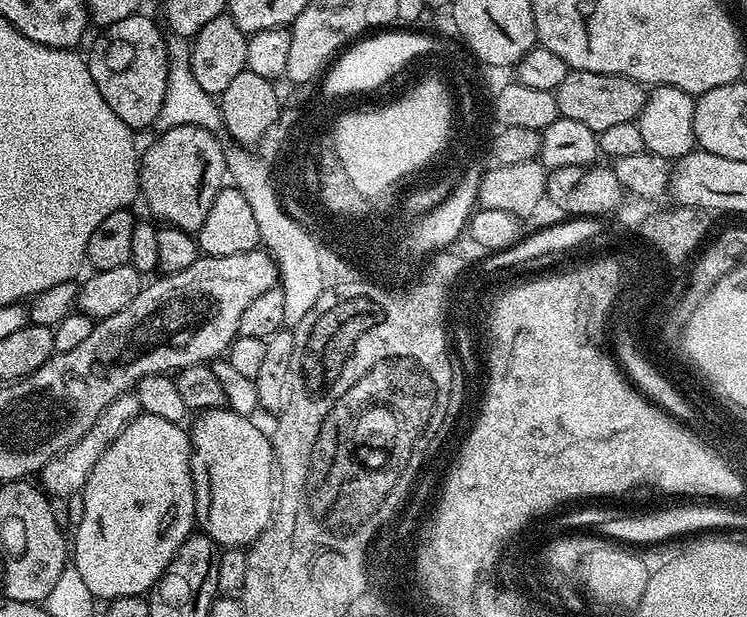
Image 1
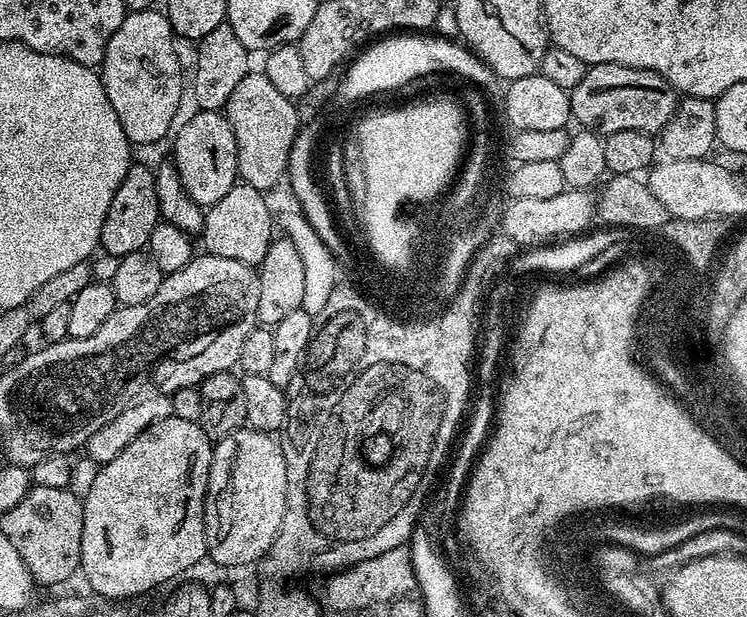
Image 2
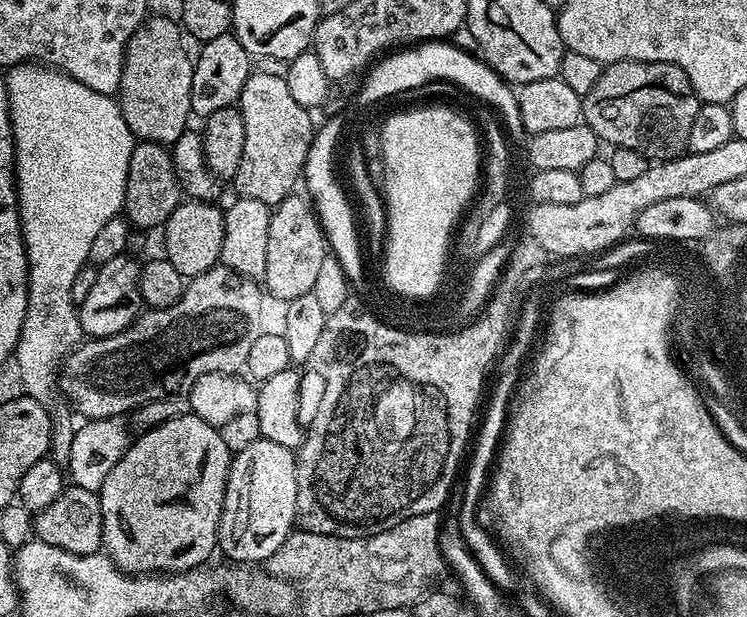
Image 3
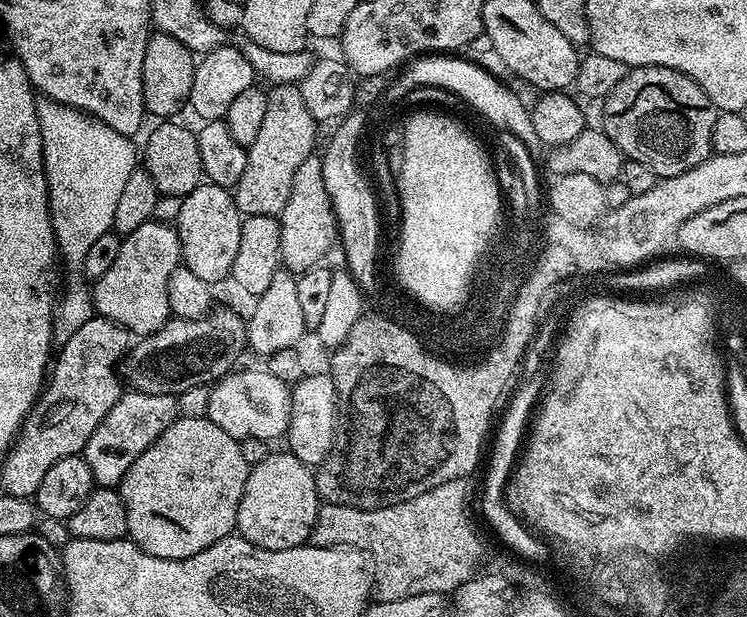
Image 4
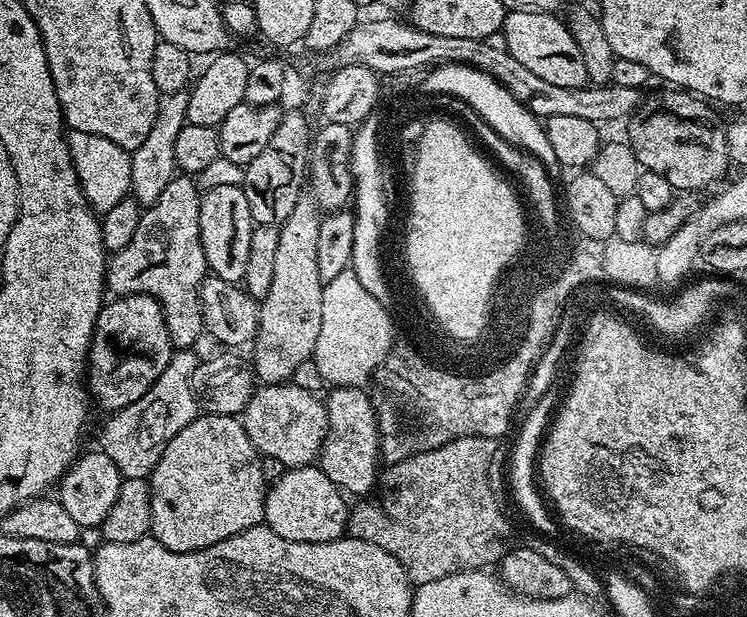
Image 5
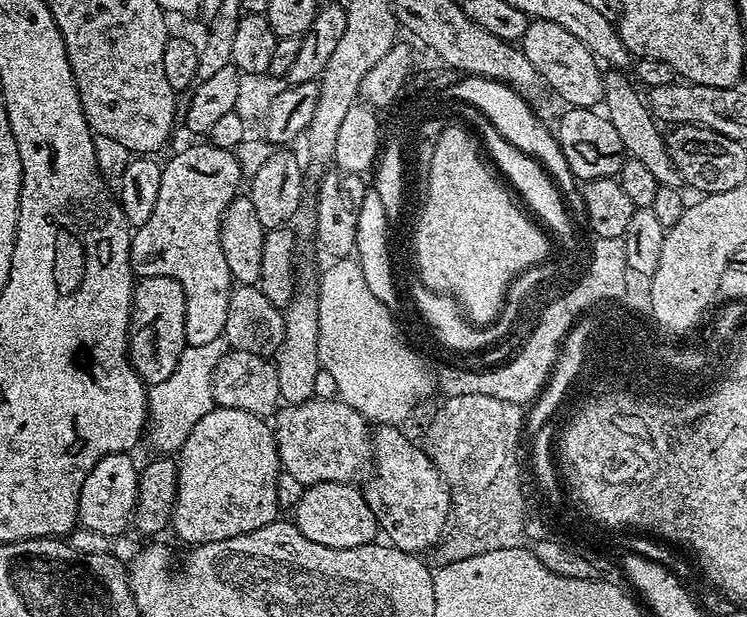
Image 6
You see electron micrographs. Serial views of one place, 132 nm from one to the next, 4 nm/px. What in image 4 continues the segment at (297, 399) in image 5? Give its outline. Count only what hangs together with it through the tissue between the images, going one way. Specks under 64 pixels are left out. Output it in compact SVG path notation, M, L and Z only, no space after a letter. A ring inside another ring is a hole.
M248 368L245 372L233 370L226 376L220 377L211 385L208 394L208 420L214 426L222 426L226 434L235 440L262 439L276 442L288 431L290 410L292 409L292 390L282 378L274 378L266 370L255 372Z

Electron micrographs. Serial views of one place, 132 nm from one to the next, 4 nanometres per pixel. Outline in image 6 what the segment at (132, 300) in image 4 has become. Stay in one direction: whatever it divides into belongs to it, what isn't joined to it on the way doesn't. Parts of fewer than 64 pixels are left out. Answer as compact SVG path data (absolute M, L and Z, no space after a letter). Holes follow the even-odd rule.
M211 142L204 144L192 144L189 148L181 150L177 156L172 156L161 167L162 186L158 186L158 203L154 205L154 211L150 213L150 222L146 222L141 228L135 229L132 233L132 249L130 256L132 258L132 270L137 277L141 276L165 276L166 278L174 278L184 287L186 294L186 345L187 346L206 346L206 342L214 342L214 338L224 336L226 330L226 318L228 307L230 306L230 298L232 297L232 289L234 281L230 274L230 266L226 262L226 254L222 250L222 238L220 237L220 228L224 225L224 215L230 206L230 202L235 200L240 188L240 160L236 157L237 153L230 148L219 148Z

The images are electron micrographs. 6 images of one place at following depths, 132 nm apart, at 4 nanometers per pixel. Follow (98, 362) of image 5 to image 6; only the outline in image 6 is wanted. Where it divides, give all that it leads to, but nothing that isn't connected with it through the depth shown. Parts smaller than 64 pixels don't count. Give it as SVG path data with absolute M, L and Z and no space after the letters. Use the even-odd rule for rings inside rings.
M141 276L134 284L132 326L128 334L128 359L145 385L166 382L178 366L186 347L186 294L174 278Z

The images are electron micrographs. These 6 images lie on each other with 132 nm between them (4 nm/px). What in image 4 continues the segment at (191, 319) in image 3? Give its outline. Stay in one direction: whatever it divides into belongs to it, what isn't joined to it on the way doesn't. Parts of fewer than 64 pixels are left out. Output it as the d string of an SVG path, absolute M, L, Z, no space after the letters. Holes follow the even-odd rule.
M213 307L207 316L199 316L197 320L169 319L163 328L152 332L149 336L137 339L129 347L128 355L122 361L122 376L129 389L146 394L166 394L176 396L190 390L190 386L199 384L211 385L222 376L233 371L240 351L246 348L246 320L243 315L231 312L228 308Z

